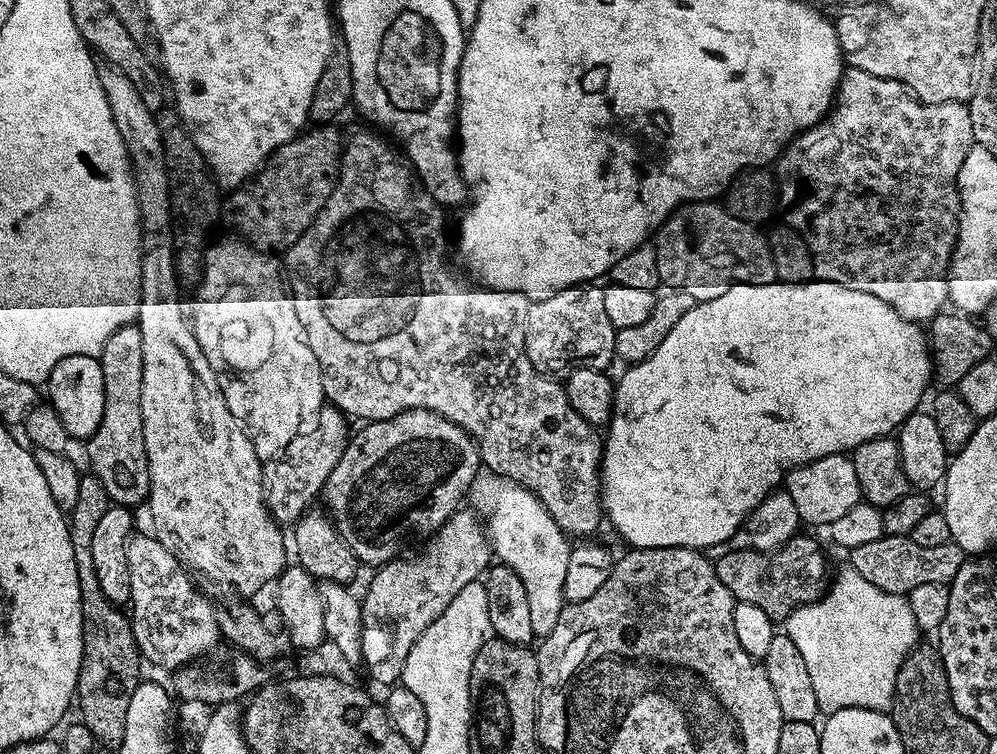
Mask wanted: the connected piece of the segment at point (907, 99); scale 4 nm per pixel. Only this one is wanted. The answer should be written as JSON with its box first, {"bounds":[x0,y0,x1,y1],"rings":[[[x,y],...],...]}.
{"bounds":[774,67,974,322],"rings":[[[849,67],[840,77],[840,85],[836,88],[836,98],[832,108],[824,119],[818,121],[813,128],[808,128],[795,136],[780,153],[774,164],[774,175],[778,185],[778,204],[787,227],[798,229],[804,236],[806,246],[812,255],[812,270],[815,279],[838,282],[844,288],[866,290],[866,294],[874,294],[874,298],[882,298],[902,318],[917,322],[929,322],[945,311],[948,299],[948,267],[952,264],[952,251],[956,249],[956,231],[960,228],[960,189],[958,174],[962,170],[962,162],[966,162],[966,154],[974,146],[970,114],[967,103],[955,100],[941,104],[924,104],[905,86],[901,80],[878,78],[874,74],[866,74],[866,70]]]}

